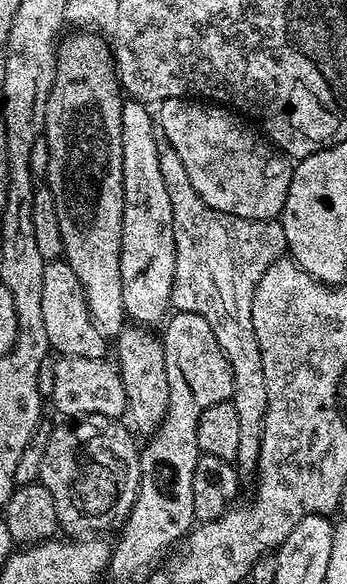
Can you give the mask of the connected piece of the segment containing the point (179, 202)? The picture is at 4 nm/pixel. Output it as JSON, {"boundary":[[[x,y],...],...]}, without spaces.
{"boundary":[[[165,148],[160,155],[162,179],[166,183],[166,192],[170,194],[170,211],[174,211],[174,285],[172,287],[171,308],[181,313],[202,315],[206,323],[210,323],[210,331],[214,331],[214,339],[218,339],[218,347],[226,355],[232,372],[232,402],[234,411],[238,411],[238,451],[235,464],[241,478],[248,479],[255,474],[258,455],[262,447],[262,431],[266,419],[266,375],[262,375],[262,351],[258,351],[258,335],[254,335],[252,308],[254,307],[254,291],[258,287],[258,279],[266,275],[266,267],[285,256],[288,244],[286,231],[279,220],[259,221],[258,219],[242,219],[222,211],[214,211],[194,191],[190,183],[190,175],[186,175],[186,167],[182,167],[182,159],[173,149]]]}

